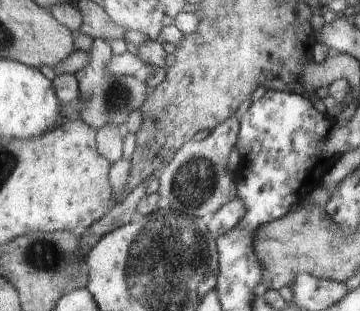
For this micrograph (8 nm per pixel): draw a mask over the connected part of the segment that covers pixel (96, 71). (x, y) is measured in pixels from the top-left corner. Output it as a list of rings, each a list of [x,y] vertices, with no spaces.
[[[95,39],[88,52],[90,53],[88,64],[75,73],[79,83],[79,97],[83,101],[79,119],[84,120],[96,131],[106,124],[119,128],[128,121],[128,115],[134,109],[141,107],[142,101],[146,99],[150,89],[146,83],[143,84],[135,76],[119,76],[108,69],[107,65],[113,56],[113,51],[105,39]]]

